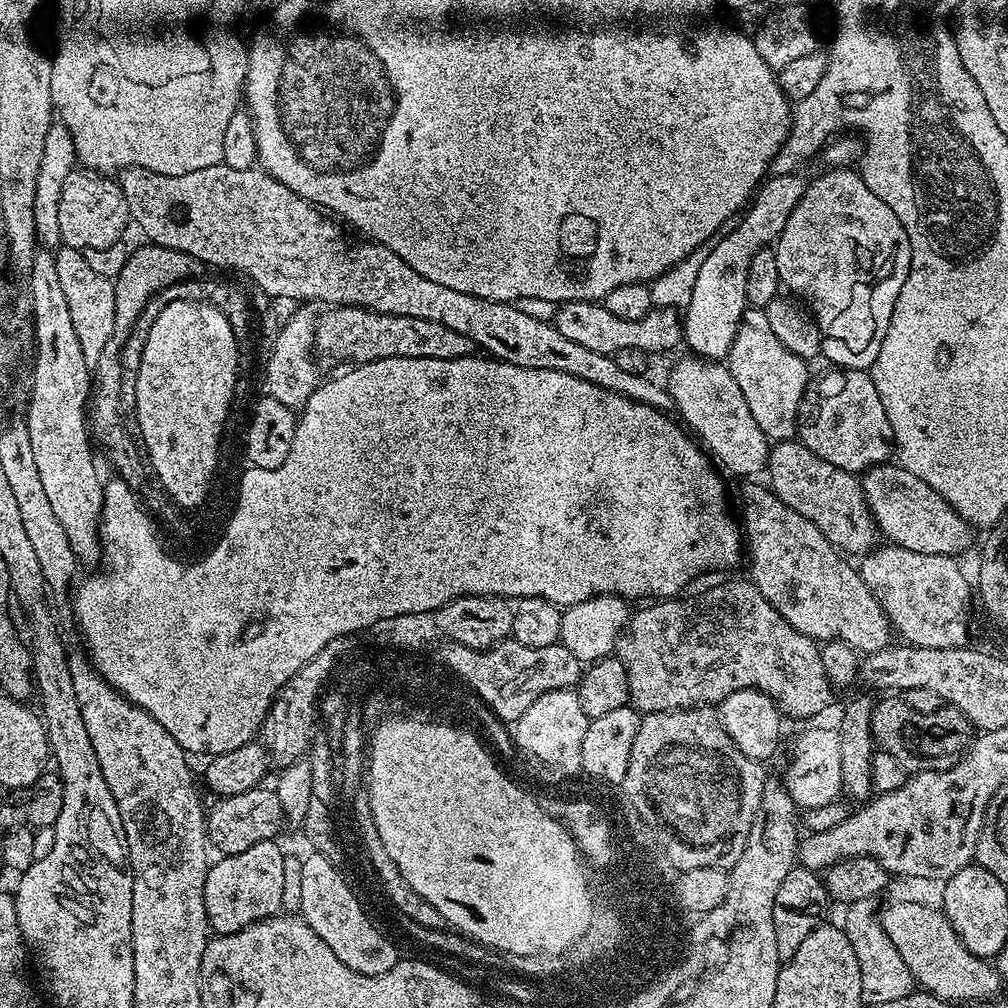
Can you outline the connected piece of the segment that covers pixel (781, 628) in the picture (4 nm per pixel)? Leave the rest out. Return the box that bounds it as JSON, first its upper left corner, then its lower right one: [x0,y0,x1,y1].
[614,579,834,720]

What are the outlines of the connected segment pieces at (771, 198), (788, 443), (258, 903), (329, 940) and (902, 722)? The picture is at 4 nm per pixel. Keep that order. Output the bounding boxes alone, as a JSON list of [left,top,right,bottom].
[[682,172,806,361],[767,438,878,558],[204,840,285,935],[299,851,398,974],[872,698,973,773]]

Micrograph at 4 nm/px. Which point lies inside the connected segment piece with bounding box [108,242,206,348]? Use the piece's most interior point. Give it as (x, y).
(150, 269)

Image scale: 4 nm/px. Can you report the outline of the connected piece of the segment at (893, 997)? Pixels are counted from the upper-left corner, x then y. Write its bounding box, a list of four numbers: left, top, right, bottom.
[842,896,914,1006]

